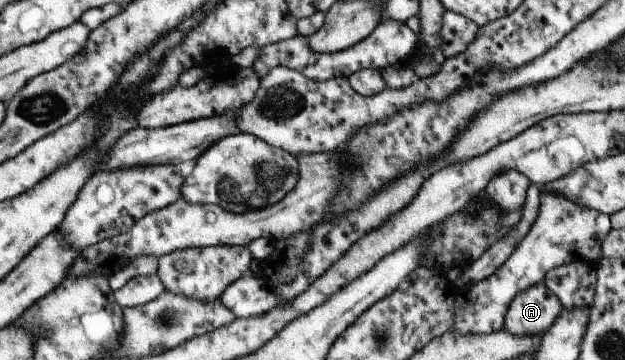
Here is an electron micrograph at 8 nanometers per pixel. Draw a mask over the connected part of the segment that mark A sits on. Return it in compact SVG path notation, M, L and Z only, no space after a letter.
M543 282L536 283L514 295L514 298L507 306L503 318L503 328L513 335L540 333L542 336L561 310L562 306L556 295L552 294Z

